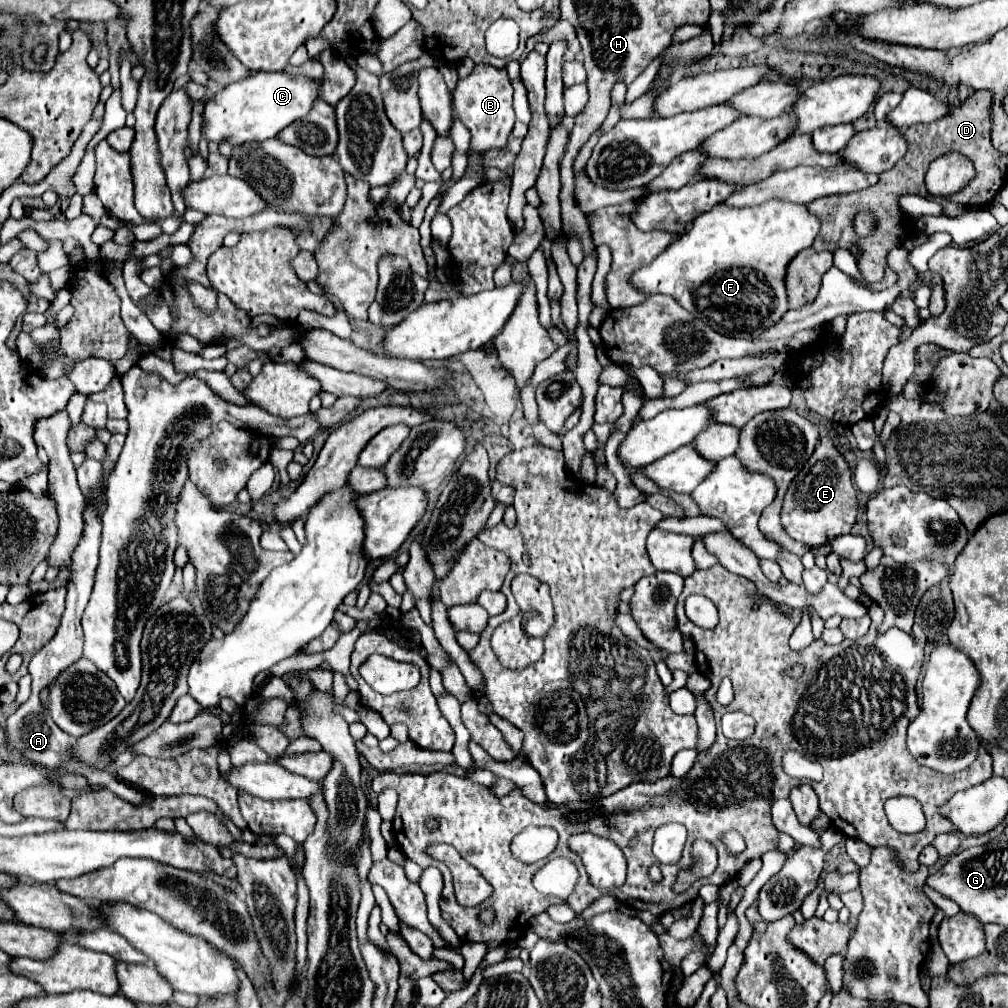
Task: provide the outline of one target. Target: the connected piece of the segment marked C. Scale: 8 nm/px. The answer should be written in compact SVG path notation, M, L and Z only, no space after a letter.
M256 72L238 84L230 84L204 102L202 118L206 122L206 138L214 142L228 140L232 146L274 138L314 108L322 84L324 80L288 72Z

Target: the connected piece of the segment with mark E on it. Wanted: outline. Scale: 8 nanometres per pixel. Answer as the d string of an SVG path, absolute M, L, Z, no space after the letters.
M820 438L814 454L792 480L782 508L782 526L794 538L808 546L828 544L836 536L850 534L856 522L858 500L850 480L850 466L828 438Z

